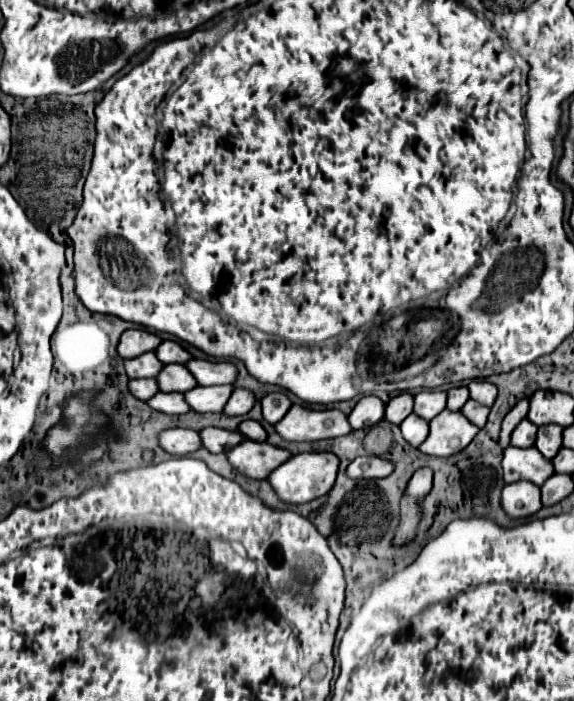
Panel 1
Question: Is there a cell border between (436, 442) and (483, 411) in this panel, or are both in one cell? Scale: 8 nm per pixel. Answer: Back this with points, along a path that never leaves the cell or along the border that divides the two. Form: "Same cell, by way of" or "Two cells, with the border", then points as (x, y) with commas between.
Two cells, with the border (461, 411), (473, 424), (476, 424), (480, 429)

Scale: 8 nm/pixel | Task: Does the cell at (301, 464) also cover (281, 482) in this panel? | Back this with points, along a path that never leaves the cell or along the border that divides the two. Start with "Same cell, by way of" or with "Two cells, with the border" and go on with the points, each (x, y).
Same cell, by way of (289, 471)

